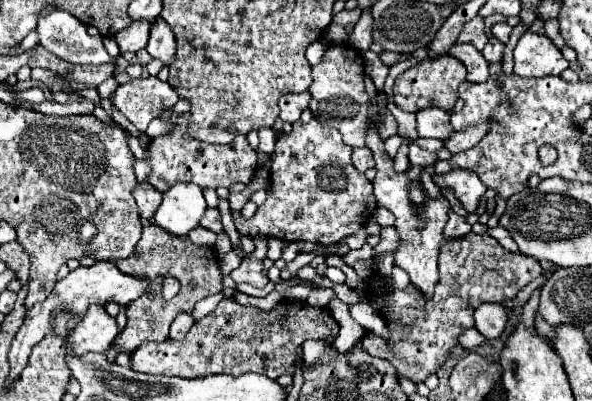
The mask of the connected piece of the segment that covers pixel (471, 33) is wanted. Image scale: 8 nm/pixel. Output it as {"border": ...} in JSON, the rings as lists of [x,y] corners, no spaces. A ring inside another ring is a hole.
{"border":[[[473,18],[463,30],[461,30],[461,34],[459,34],[459,40],[457,40],[459,44],[463,42],[463,44],[473,44],[479,52],[483,50],[483,46],[487,44],[487,36],[485,36],[485,32],[483,32],[483,18]]]}

